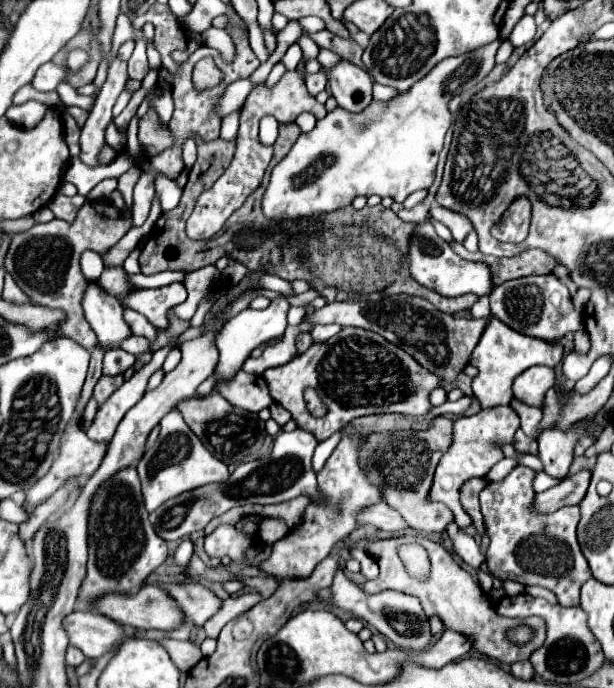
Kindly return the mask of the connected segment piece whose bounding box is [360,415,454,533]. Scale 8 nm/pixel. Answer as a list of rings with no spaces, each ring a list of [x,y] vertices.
[[[440,415],[426,431],[394,431],[386,435],[372,435],[360,451],[360,463],[368,473],[368,479],[382,489],[386,503],[396,507],[402,517],[408,519],[410,527],[420,533],[444,533],[446,527],[454,521],[452,511],[448,511],[444,503],[430,503],[426,499],[434,469],[444,451],[448,451],[452,445],[452,427],[454,421]]]

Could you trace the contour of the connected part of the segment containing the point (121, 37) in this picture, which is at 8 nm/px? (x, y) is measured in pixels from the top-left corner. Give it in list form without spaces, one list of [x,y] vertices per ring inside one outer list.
[[[120,11],[120,15],[118,15],[116,21],[118,21],[118,23],[116,23],[116,29],[114,29],[114,37],[112,37],[112,51],[110,51],[112,57],[118,53],[118,47],[120,47],[124,41],[128,41],[128,39],[138,41],[138,39],[142,37],[142,31],[132,29],[132,25],[130,25],[130,17],[126,17],[126,13]]]

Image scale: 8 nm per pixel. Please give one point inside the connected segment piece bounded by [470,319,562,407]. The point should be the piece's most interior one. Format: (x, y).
(502, 354)

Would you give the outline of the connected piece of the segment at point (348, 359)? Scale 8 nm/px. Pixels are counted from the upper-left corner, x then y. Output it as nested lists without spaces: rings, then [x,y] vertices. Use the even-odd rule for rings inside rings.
[[[344,327],[336,337],[326,343],[314,343],[306,353],[296,355],[286,365],[264,371],[270,395],[276,403],[292,413],[292,419],[300,429],[316,435],[318,441],[328,439],[356,417],[372,413],[404,413],[422,417],[432,411],[430,391],[440,385],[440,379],[426,367],[420,367],[412,355],[388,343],[378,333]],[[312,387],[324,399],[328,411],[322,417],[314,417],[304,403],[304,391]]]

